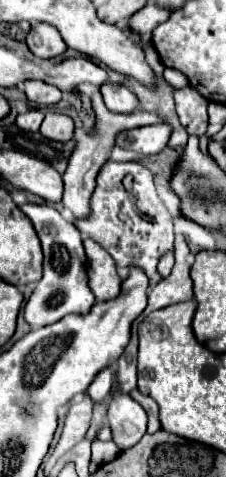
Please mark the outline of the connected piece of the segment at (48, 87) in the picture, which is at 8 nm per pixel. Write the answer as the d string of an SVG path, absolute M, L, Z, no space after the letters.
M25 80L23 82L23 90L27 94L27 98L35 104L41 104L41 106L53 106L61 100L61 90L53 84L45 84L41 80Z

